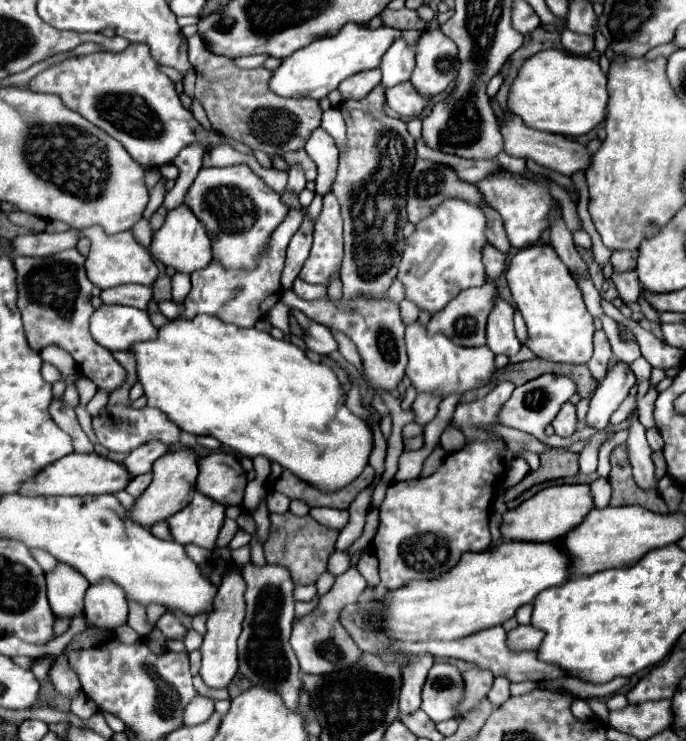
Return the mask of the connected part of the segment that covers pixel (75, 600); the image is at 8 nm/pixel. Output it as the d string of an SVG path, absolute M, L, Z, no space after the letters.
M58 562L56 568L52 568L52 572L46 574L46 586L48 586L48 602L56 616L72 618L84 612L82 600L90 584L76 568Z

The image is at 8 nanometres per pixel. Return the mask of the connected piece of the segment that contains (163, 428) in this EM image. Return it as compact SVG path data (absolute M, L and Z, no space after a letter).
M106 404L100 410L100 414L92 416L92 430L96 434L98 444L102 444L104 448L108 448L112 452L132 452L138 446L152 442L152 440L158 440L158 442L166 444L170 450L174 450L178 446L180 432L182 432L158 408L144 406L142 410L138 410L138 408L132 408L132 406L126 406L126 404Z

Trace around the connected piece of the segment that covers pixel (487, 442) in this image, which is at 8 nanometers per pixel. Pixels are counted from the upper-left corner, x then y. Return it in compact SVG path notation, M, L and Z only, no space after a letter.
M500 382L484 398L460 402L454 412L454 422L466 436L478 436L478 440L472 440L466 448L448 454L432 476L396 482L388 488L380 506L380 526L372 540L384 588L396 590L414 578L438 578L460 560L460 554L480 552L490 546L488 512L496 480L504 472L504 464L498 458L498 450L504 442L476 426L498 424L498 410L514 388L512 382Z

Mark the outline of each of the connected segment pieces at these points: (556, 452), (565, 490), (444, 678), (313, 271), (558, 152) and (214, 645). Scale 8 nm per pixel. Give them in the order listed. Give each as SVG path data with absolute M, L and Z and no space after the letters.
M548 448L540 454L540 468L536 472L528 472L520 484L510 488L506 492L506 500L514 500L534 484L542 484L556 478L570 478L576 472L578 472L578 454L566 448Z
M550 486L540 490L530 500L522 502L518 508L508 510L502 516L500 532L504 540L516 540L516 542L554 542L562 536L566 536L584 516L588 510L592 510L594 502L590 496L588 486Z
M436 662L422 690L422 710L434 720L450 720L464 698L464 678L454 664Z
M332 194L324 196L324 206L316 218L314 244L310 256L306 258L300 278L310 284L328 284L332 272L340 268L342 262L342 220L340 204Z
M506 112L504 120L500 122L500 132L504 136L504 152L506 154L518 156L518 158L530 158L548 170L570 176L576 170L586 170L590 164L590 154L586 152L586 146L582 146L574 140L568 140L566 136L560 136L560 134L550 134L550 132L540 132L540 130L528 128L522 122L522 118L512 112Z
M232 564L232 568L224 574L222 584L218 588L218 594L214 598L214 612L208 616L206 622L206 634L204 634L204 644L200 648L202 652L202 668L200 668L200 676L206 682L206 686L210 688L226 688L230 684L230 680L234 678L234 674L238 672L238 654L236 654L236 640L242 632L242 620L244 620L244 612L246 612L246 604L244 604L244 592L246 592L246 584L244 578L240 574L238 564Z

